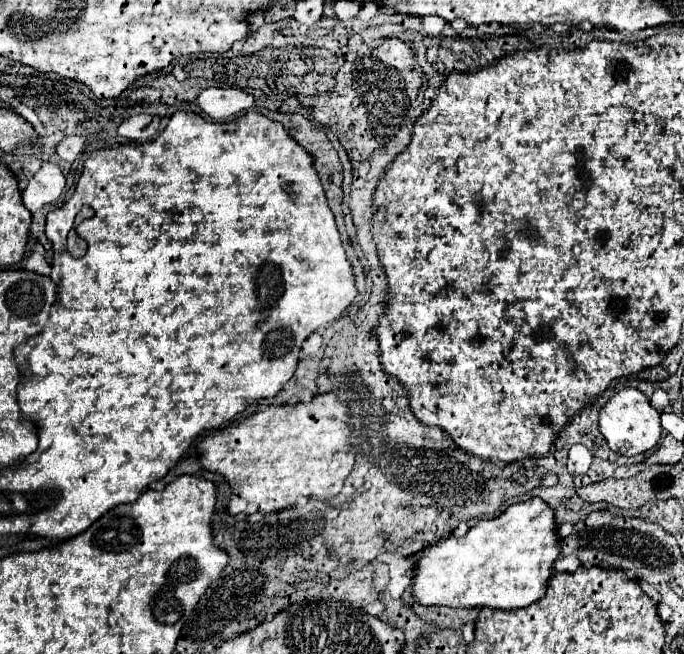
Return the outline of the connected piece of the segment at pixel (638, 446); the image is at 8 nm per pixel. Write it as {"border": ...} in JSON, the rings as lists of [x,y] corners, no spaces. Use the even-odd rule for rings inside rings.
{"border":[[[623,388],[617,392],[599,412],[599,430],[603,432],[609,448],[613,452],[635,456],[645,450],[651,450],[661,440],[661,420],[659,412],[651,406],[649,398],[637,388]]]}

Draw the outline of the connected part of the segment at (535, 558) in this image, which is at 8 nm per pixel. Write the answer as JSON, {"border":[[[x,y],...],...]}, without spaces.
{"border":[[[541,498],[511,504],[497,518],[479,520],[461,538],[445,534],[439,542],[427,544],[413,568],[413,598],[423,606],[525,608],[545,594],[559,546],[553,510]]]}

